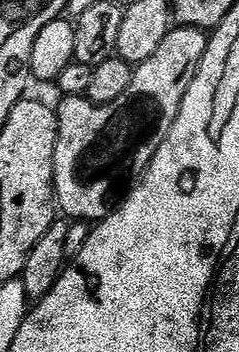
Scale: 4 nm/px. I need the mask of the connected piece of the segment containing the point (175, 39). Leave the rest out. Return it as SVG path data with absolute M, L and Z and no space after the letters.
M172 27L165 35L165 43L157 47L156 53L134 66L135 74L128 89L118 99L113 99L113 103L95 105L86 97L63 97L60 100L60 105L57 105L59 134L53 155L53 171L57 209L64 218L75 223L104 221L112 209L131 192L135 182L147 170L147 164L151 162L153 155L157 155L165 135L169 135L183 106L185 91L189 91L189 83L193 83L197 75L208 40L208 34L204 30Z

